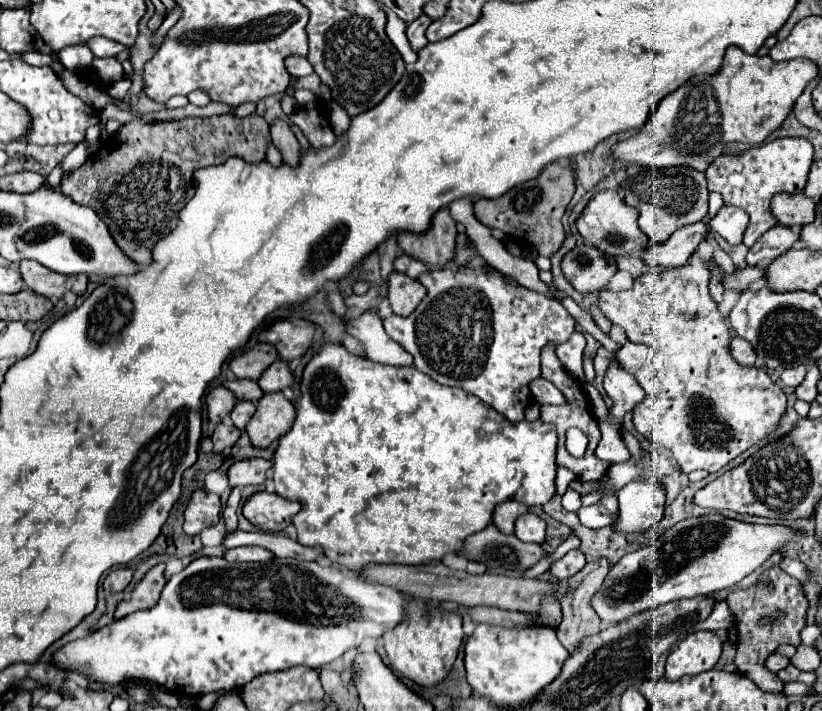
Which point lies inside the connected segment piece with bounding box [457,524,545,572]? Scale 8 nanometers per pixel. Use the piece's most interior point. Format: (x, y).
(499, 550)

